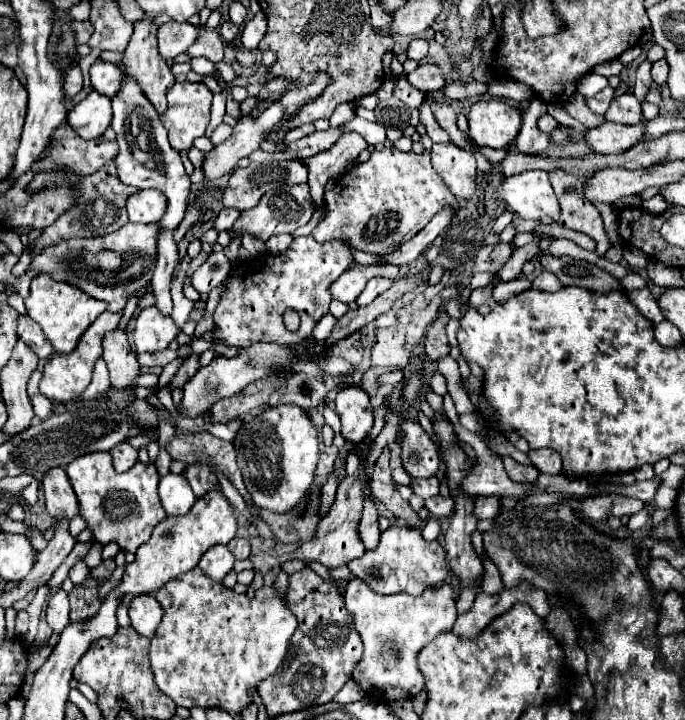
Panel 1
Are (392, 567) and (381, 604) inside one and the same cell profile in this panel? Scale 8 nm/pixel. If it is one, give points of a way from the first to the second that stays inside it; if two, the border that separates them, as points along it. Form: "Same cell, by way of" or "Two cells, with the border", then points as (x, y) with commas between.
Two cells, with the border (353, 578), (361, 579), (361, 582), (364, 582), (365, 586), (369, 587), (369, 590), (380, 595), (405, 593), (419, 597), (427, 590)

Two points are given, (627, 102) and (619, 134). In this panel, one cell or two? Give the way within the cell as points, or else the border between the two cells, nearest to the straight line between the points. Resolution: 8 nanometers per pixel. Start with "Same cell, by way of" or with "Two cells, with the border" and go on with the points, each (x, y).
Two cells, with the border (606, 122), (616, 122), (624, 125), (635, 125), (636, 123), (639, 123), (643, 118)

